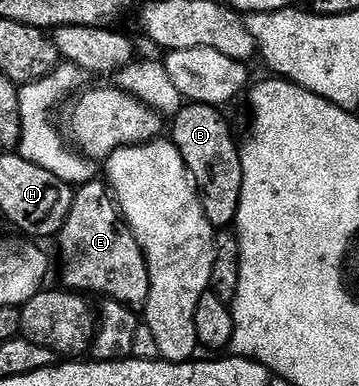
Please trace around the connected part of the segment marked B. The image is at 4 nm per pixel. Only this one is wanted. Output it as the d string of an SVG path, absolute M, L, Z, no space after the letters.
M189 101L181 105L180 111L170 122L170 140L178 148L178 152L182 152L182 160L186 160L186 168L196 182L206 220L210 220L213 228L228 228L238 216L244 177L238 138L236 142L227 120L220 114L223 113L217 107L201 102Z

